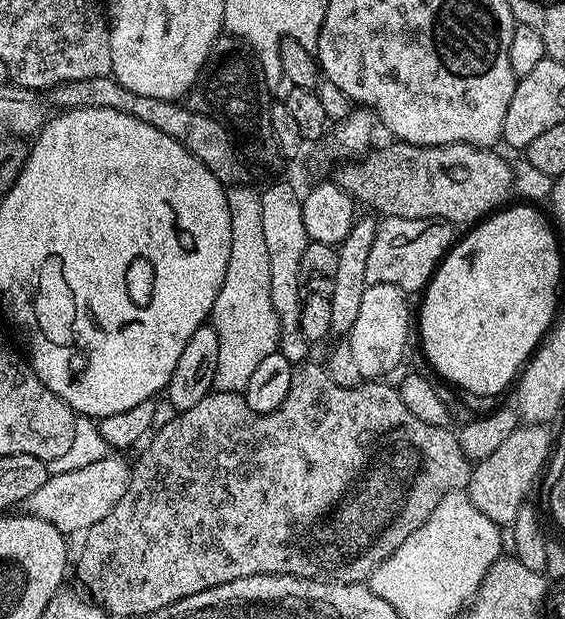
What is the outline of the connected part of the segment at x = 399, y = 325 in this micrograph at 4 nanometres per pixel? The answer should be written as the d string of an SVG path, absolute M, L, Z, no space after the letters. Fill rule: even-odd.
M371 284L363 290L363 302L355 326L349 329L347 339L363 378L385 378L401 364L405 347L409 344L410 297L399 286Z

